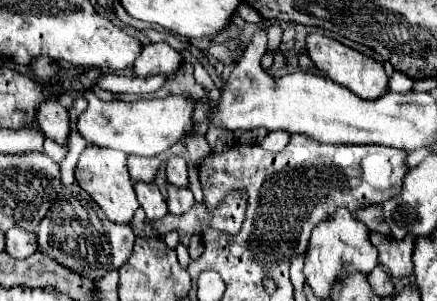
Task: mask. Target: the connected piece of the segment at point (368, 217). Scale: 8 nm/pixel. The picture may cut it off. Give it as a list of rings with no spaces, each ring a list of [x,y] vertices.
[[[370,204],[370,206],[366,206],[366,208],[358,208],[358,210],[354,212],[354,216],[356,216],[358,220],[362,220],[362,222],[368,226],[368,230],[380,232],[380,234],[384,234],[384,236],[390,236],[390,228],[388,228],[388,224],[386,224],[384,218],[382,218],[382,206],[380,206],[380,204]]]

